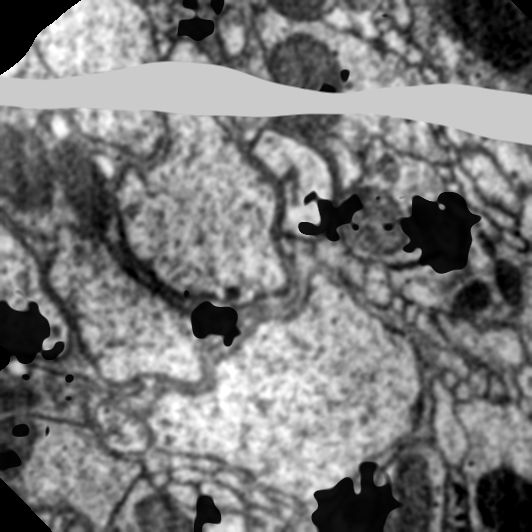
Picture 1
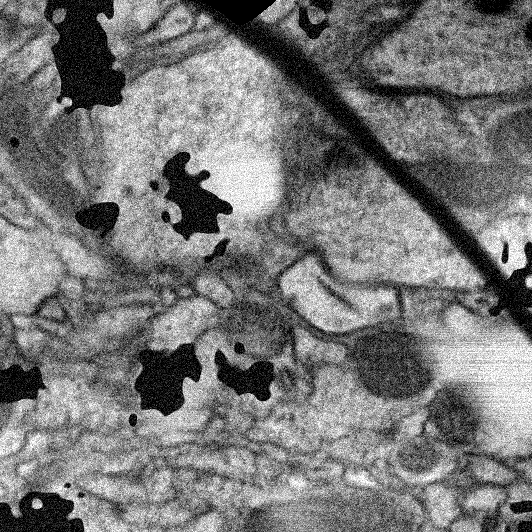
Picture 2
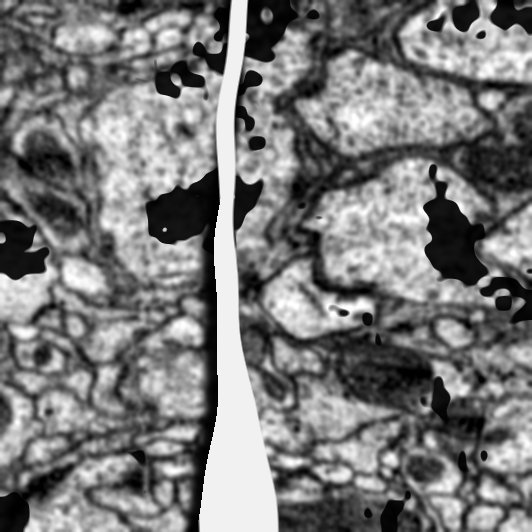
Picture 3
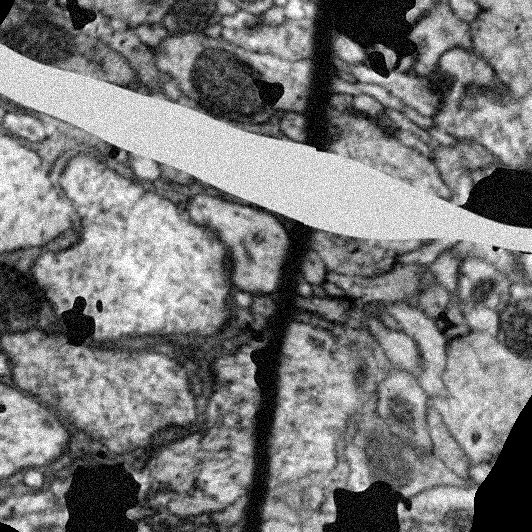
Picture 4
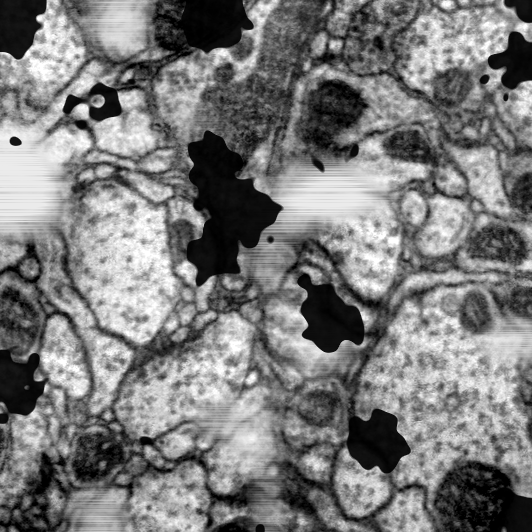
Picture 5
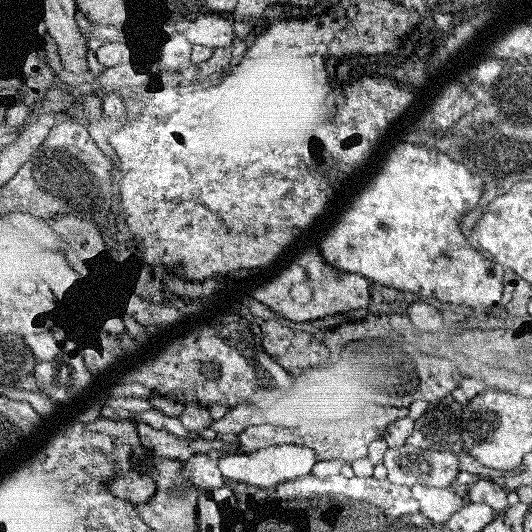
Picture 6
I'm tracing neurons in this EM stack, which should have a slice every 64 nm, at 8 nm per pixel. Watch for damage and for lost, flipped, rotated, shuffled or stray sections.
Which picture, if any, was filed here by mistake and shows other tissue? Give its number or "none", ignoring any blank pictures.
5

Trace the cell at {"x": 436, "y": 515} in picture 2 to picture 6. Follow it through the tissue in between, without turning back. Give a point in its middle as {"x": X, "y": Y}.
{"x": 439, "y": 504}

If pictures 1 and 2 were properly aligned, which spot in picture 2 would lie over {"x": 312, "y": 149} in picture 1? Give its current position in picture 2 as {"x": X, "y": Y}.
{"x": 347, "y": 332}

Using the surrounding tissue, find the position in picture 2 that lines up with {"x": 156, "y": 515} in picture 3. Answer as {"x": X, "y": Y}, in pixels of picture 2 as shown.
{"x": 157, "y": 506}

